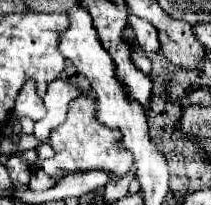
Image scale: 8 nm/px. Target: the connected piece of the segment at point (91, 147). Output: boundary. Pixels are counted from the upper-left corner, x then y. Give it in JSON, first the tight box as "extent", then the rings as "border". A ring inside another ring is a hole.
{"extent":[42,100,132,178],"border":[[[86,100],[86,104],[88,106],[72,108],[72,102],[70,102],[66,122],[50,132],[48,142],[56,154],[42,162],[42,170],[48,176],[62,176],[62,174],[72,174],[72,172],[102,168],[102,170],[110,170],[114,178],[120,178],[132,168],[132,156],[128,150],[120,150],[120,132],[106,128],[96,118],[96,100]]]}

